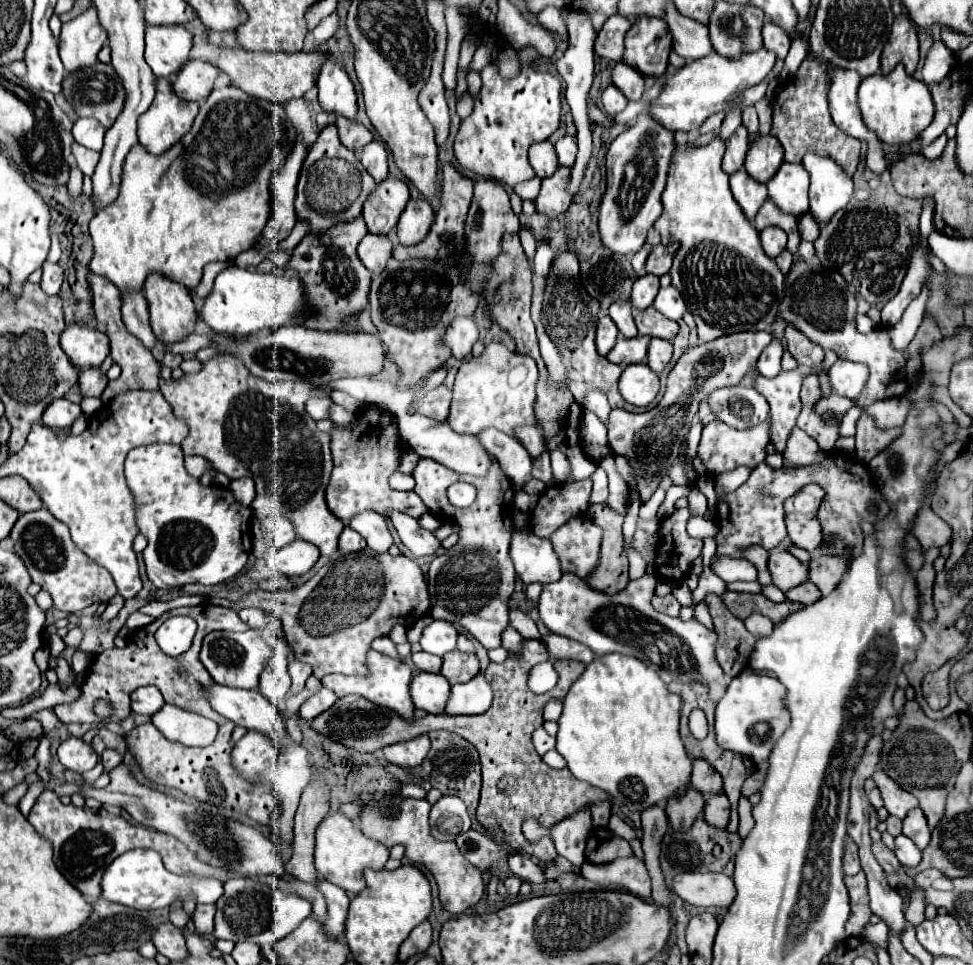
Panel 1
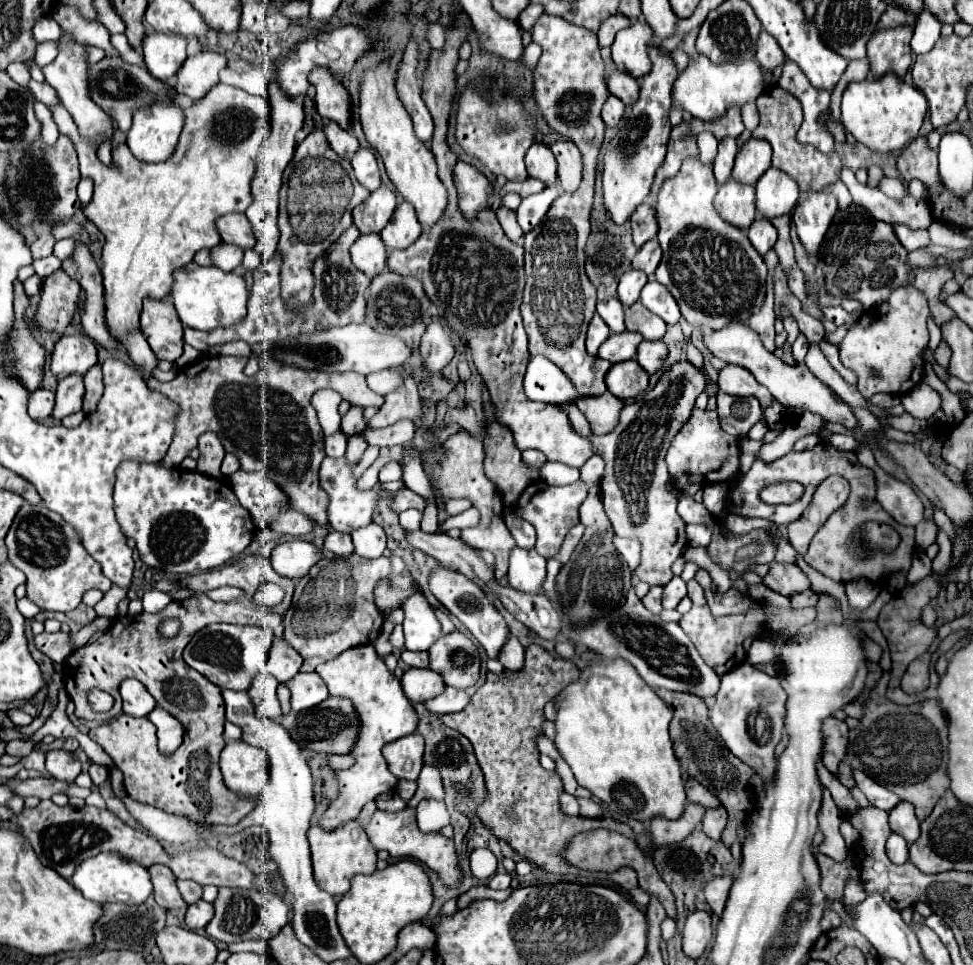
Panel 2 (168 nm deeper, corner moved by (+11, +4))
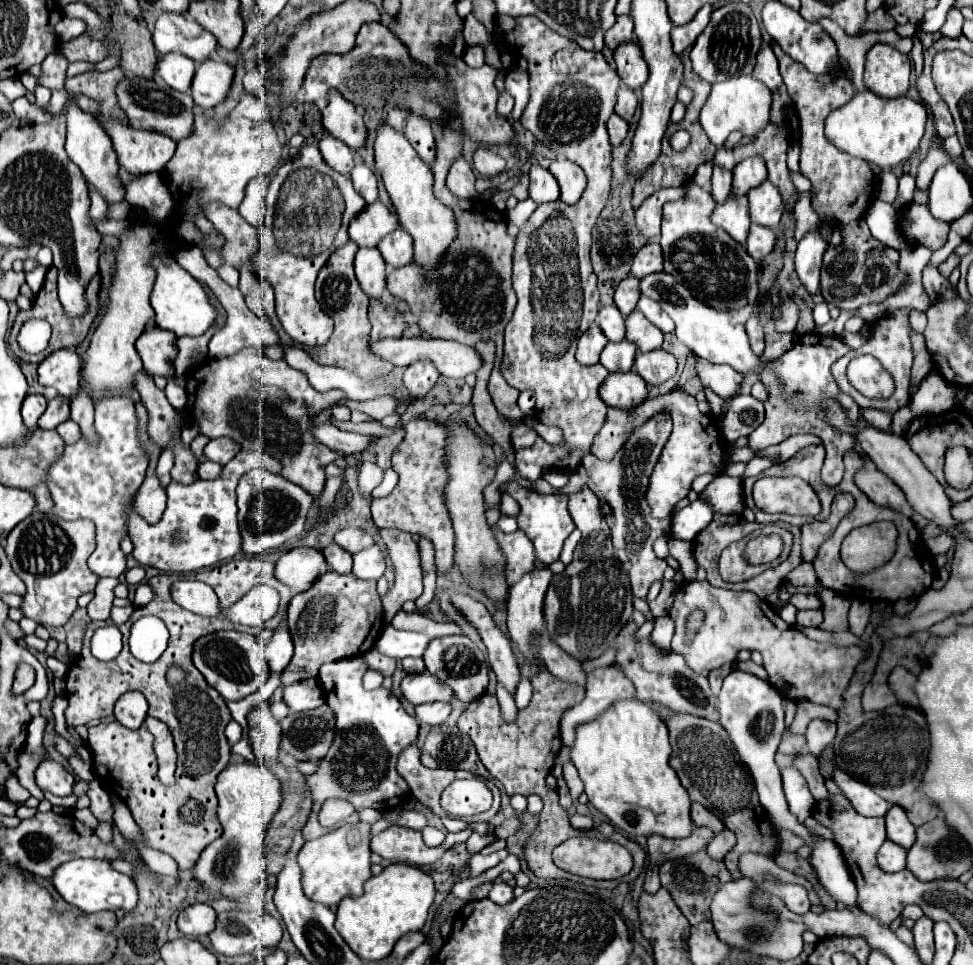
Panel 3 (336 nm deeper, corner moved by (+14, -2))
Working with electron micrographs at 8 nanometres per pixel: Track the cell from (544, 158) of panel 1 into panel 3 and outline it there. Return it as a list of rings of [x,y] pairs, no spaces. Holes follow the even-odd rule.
[[[532,165],[530,169],[530,199],[538,205],[556,201],[560,197],[560,189],[556,179],[550,175],[548,169],[540,165]]]

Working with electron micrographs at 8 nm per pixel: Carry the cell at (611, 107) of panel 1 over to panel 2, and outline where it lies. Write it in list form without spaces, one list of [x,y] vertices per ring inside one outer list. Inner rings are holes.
[[[609,95],[607,101],[605,101],[605,105],[603,105],[603,113],[601,113],[605,125],[615,127],[619,123],[619,119],[623,117],[623,113],[625,113],[623,101],[619,101],[615,95]]]

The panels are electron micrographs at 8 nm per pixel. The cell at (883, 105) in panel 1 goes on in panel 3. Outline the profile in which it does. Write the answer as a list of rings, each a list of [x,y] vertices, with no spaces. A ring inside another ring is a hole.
[[[866,89],[864,93],[856,93],[850,103],[836,109],[826,119],[826,137],[840,151],[874,163],[880,169],[890,169],[906,161],[918,149],[918,143],[924,135],[926,119],[926,107],[910,97],[884,99]]]

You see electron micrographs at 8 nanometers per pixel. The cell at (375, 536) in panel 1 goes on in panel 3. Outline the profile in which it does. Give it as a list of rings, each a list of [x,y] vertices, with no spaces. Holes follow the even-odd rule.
[[[372,545],[354,557],[354,575],[364,581],[378,581],[384,575],[384,555],[378,545]]]

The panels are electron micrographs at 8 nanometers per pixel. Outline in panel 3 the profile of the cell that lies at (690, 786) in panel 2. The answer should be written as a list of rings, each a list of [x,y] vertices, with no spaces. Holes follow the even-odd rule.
[[[692,803],[692,821],[696,827],[708,827],[714,833],[720,833],[724,829],[724,823],[720,819],[716,819],[716,815],[712,815],[706,807]]]

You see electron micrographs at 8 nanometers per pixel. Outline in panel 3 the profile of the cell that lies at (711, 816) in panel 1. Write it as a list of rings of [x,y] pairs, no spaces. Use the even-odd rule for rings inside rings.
[[[724,829],[722,833],[718,833],[718,835],[710,841],[710,845],[708,845],[706,851],[708,851],[708,855],[712,855],[712,859],[724,859],[726,853],[728,853],[734,845],[736,845],[734,833],[728,831],[728,829]]]

